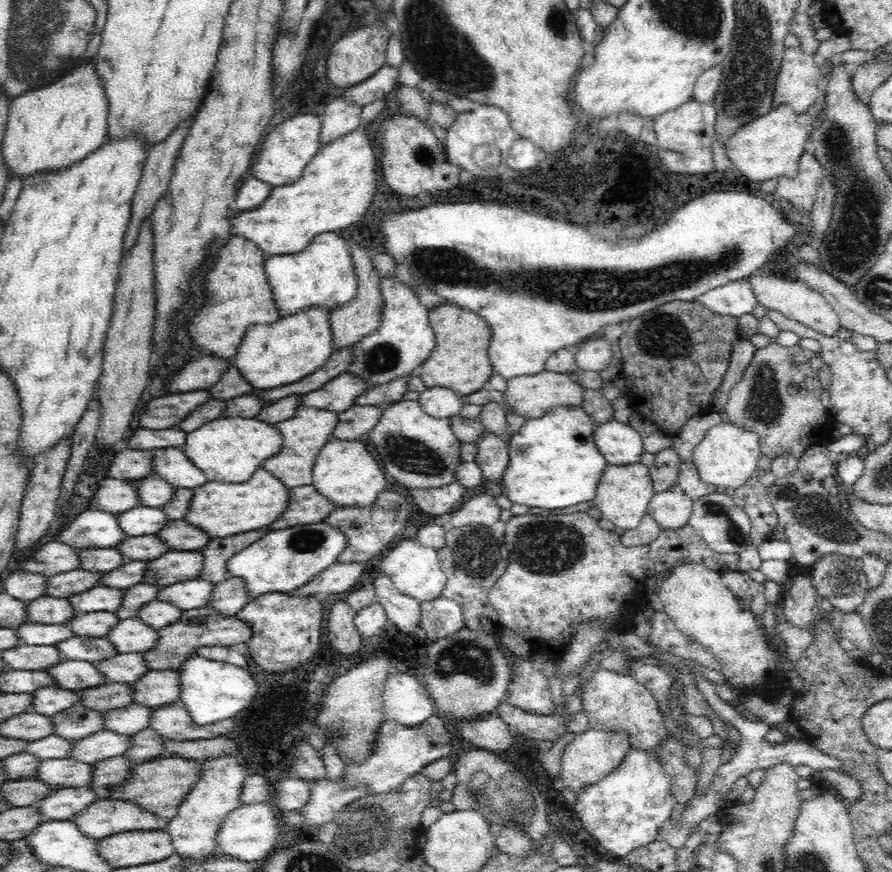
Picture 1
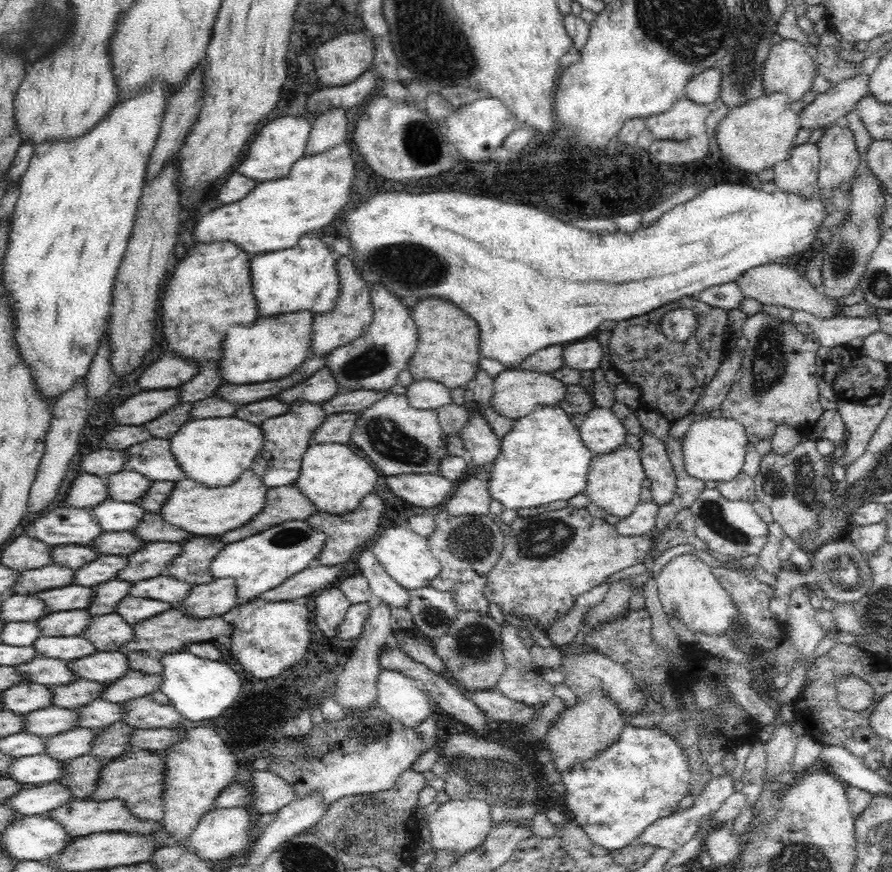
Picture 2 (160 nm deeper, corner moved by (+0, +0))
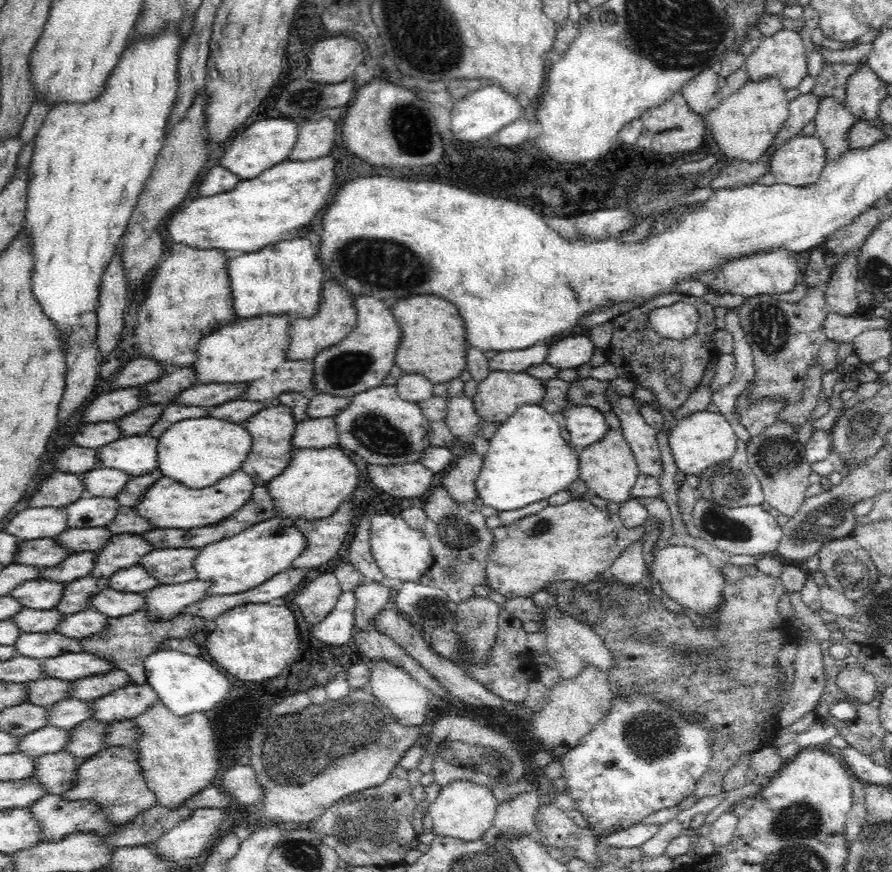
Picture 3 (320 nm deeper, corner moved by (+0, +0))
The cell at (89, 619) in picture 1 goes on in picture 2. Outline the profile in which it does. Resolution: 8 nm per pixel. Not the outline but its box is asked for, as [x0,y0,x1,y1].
[35,610,94,636]

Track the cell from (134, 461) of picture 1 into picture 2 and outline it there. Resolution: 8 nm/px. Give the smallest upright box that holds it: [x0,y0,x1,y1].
[80,448,126,477]

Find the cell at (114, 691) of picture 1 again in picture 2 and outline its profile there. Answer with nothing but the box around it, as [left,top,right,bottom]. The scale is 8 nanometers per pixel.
[50,679,106,711]

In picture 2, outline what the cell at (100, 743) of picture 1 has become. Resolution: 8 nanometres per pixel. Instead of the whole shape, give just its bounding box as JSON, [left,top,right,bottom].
[43,727,98,761]

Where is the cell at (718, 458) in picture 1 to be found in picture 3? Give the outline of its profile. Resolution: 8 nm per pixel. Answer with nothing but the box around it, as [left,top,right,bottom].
[665,409,738,475]

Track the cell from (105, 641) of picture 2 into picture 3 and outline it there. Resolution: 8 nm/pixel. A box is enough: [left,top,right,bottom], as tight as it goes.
[57,608,108,639]

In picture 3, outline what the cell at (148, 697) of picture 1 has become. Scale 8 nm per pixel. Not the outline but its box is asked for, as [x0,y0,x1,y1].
[70,670,132,703]

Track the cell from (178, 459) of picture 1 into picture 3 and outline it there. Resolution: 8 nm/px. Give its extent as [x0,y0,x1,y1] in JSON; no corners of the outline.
[95,435,158,476]

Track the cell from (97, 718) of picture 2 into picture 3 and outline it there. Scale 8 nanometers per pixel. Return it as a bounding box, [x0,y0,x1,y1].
[47,698,92,730]

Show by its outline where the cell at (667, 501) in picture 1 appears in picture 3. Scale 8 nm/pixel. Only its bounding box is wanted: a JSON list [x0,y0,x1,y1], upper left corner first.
[605,388,662,479]

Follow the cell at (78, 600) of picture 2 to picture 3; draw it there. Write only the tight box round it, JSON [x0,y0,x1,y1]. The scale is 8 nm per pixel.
[9,580,63,610]

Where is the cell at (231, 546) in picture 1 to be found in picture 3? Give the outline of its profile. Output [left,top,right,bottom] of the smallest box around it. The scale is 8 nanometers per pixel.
[139,548,198,584]

